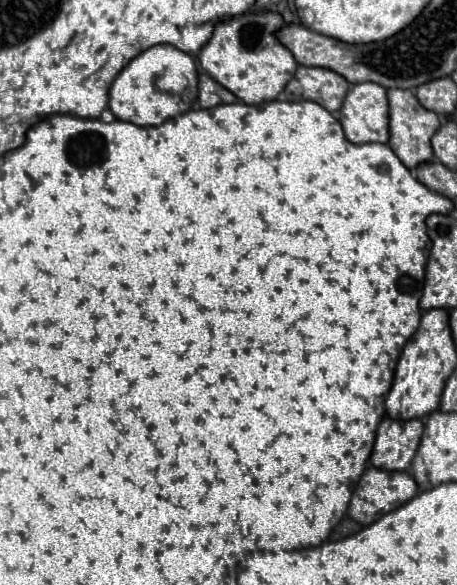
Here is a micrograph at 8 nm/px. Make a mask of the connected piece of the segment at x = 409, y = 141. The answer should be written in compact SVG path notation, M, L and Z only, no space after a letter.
M388 89L390 101L390 147L398 155L398 159L408 167L416 169L420 163L428 163L434 159L434 151L430 145L432 135L440 129L440 117L434 111L424 109L416 95L408 89Z

